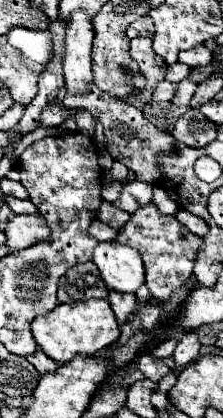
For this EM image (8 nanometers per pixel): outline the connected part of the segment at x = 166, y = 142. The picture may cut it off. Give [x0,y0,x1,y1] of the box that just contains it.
[63,83,175,183]

